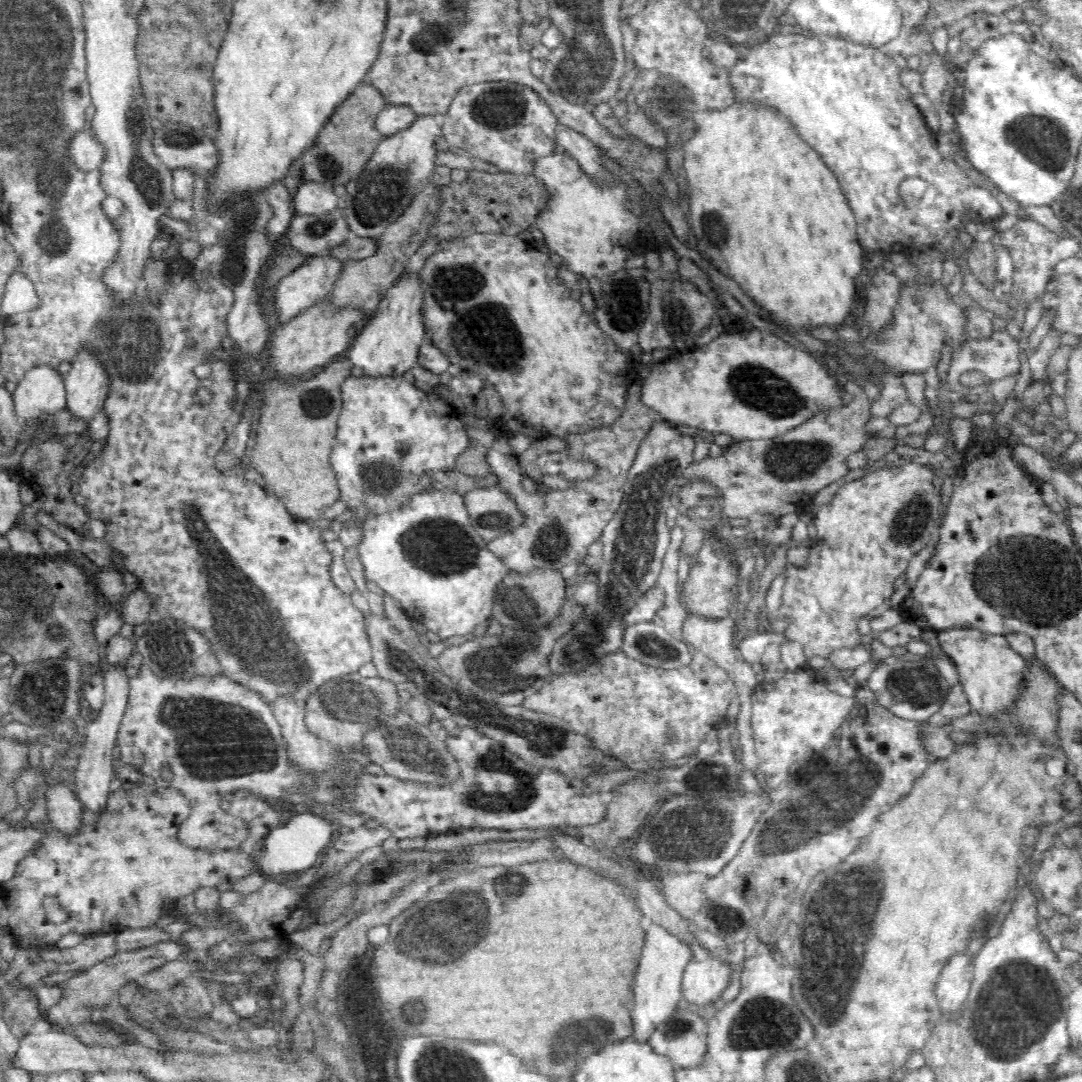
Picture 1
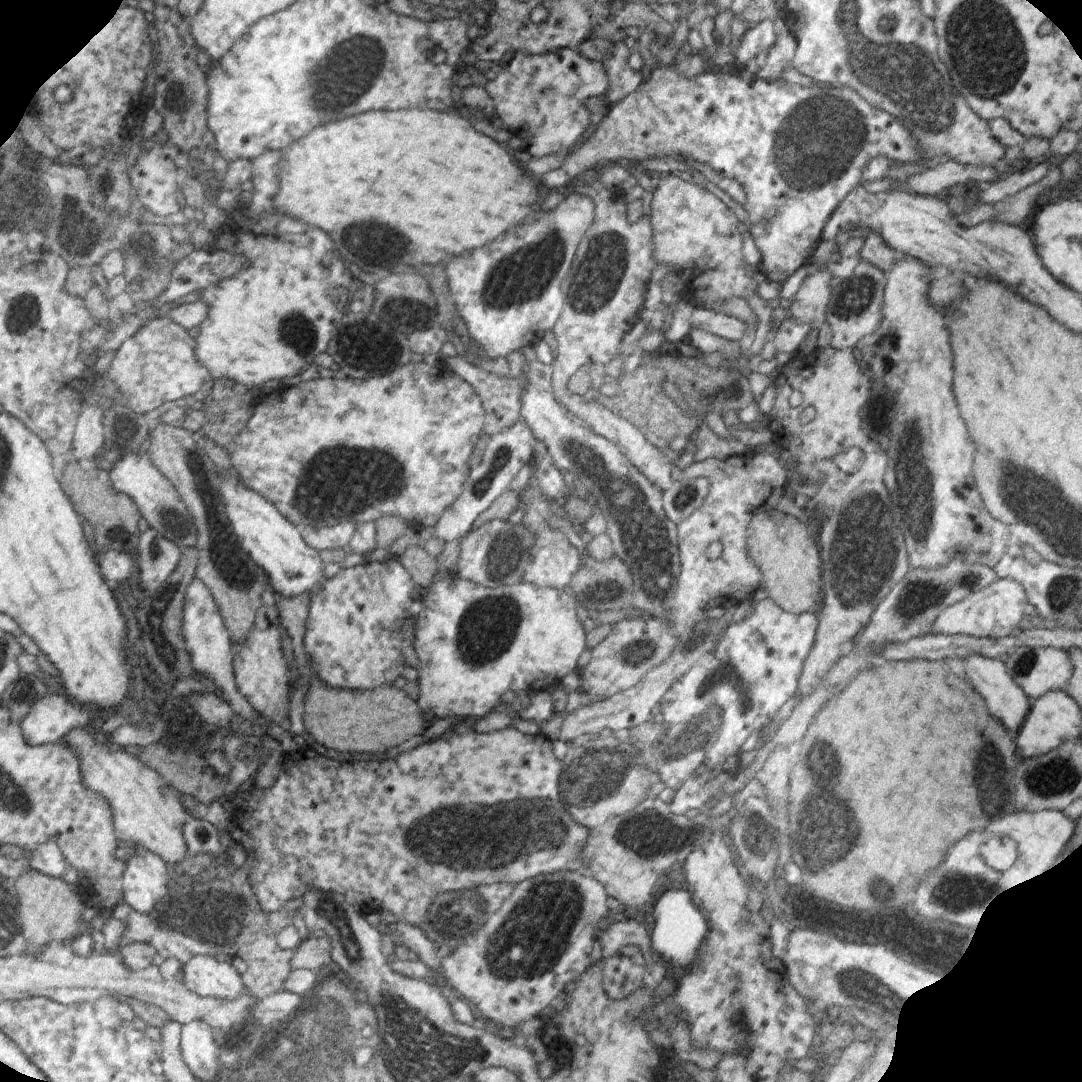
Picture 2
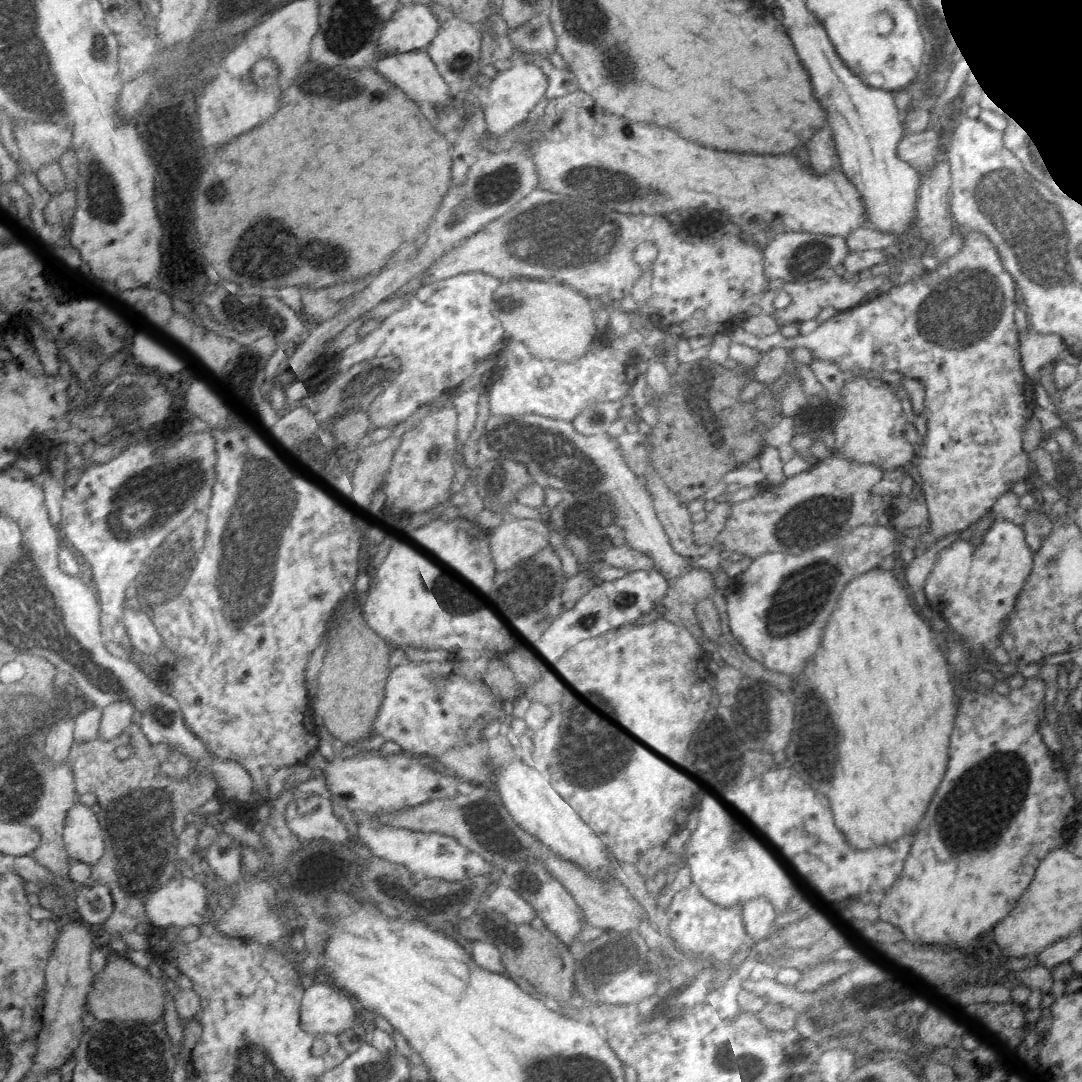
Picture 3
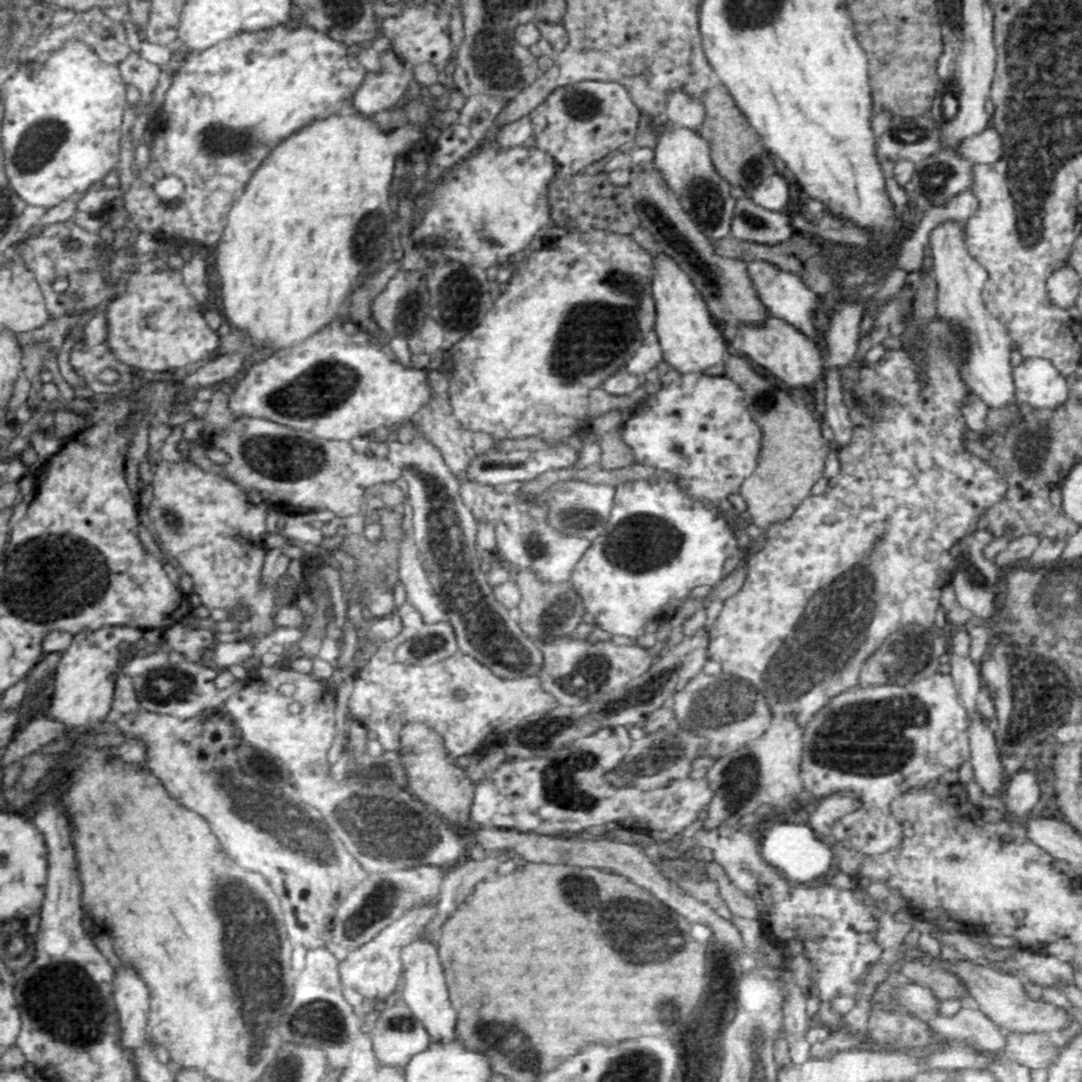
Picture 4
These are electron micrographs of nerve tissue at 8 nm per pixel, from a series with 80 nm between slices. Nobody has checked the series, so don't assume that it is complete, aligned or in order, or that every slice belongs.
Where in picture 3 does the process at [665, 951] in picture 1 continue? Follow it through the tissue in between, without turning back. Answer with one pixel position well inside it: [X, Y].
[417, 74]

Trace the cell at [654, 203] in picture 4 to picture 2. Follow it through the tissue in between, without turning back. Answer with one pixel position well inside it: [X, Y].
[234, 578]

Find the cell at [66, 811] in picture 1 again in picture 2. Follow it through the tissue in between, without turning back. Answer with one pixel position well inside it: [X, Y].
[499, 1081]

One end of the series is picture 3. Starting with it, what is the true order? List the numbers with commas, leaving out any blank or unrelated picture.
3, 2, 4, 1

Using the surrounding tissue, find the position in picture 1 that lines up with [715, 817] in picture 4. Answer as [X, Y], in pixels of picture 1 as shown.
[366, 817]

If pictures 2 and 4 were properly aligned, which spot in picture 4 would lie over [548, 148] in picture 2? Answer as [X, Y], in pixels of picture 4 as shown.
[198, 347]

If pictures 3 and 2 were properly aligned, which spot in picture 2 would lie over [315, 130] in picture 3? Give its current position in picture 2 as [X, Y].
[946, 799]

